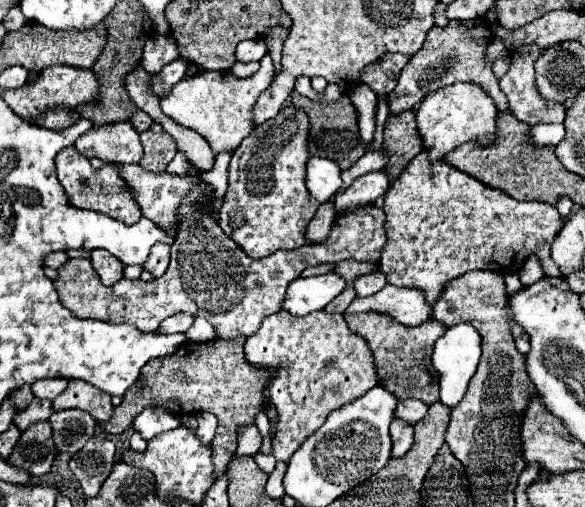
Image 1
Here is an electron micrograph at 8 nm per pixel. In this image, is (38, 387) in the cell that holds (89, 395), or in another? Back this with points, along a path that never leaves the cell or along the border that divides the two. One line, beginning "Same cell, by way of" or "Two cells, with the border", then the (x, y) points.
Two cells, with the border (52, 401), (67, 389), (68, 381)

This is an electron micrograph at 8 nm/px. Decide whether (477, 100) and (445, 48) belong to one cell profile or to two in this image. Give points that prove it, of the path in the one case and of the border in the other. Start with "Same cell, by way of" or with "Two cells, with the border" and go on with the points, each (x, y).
Two cells, with the border (414, 110), (429, 92), (447, 87), (456, 81), (465, 81), (477, 84), (477, 86), (480, 86), (492, 97), (498, 112)

